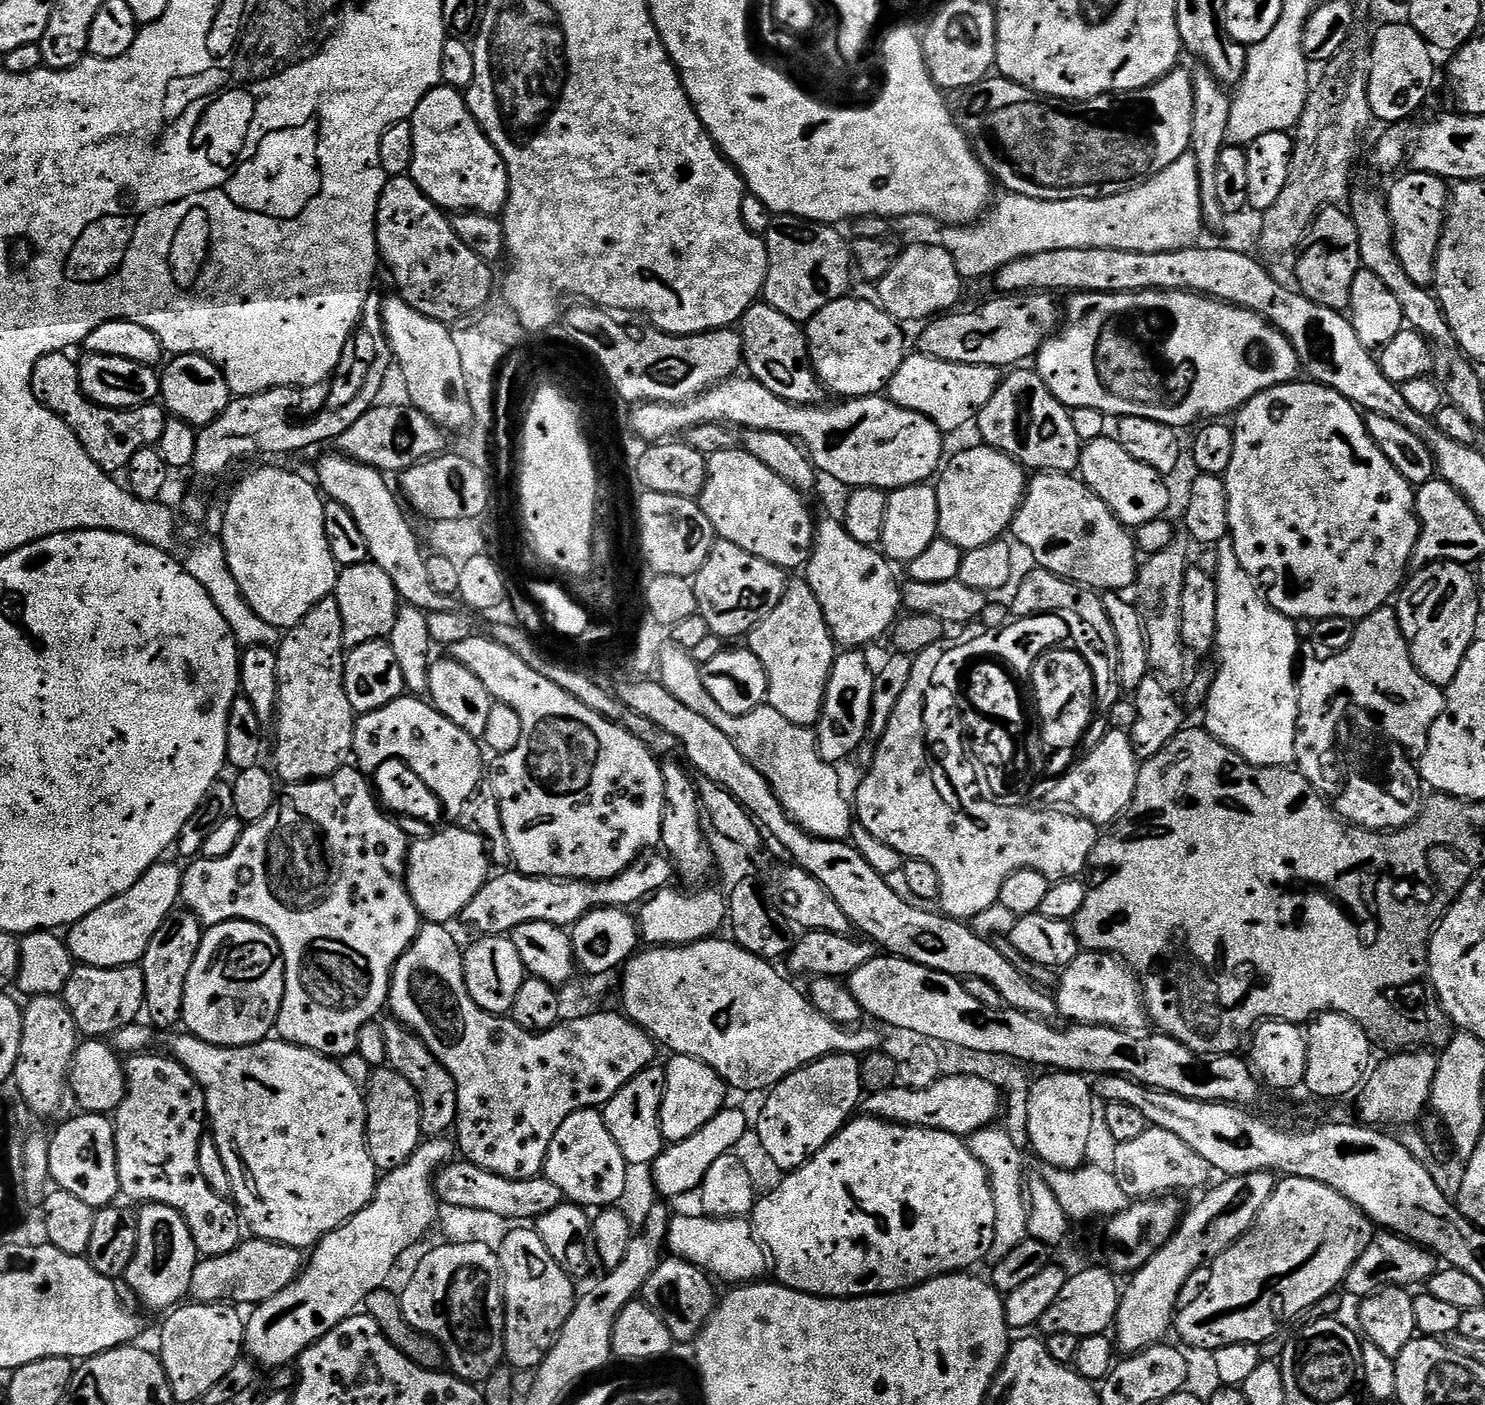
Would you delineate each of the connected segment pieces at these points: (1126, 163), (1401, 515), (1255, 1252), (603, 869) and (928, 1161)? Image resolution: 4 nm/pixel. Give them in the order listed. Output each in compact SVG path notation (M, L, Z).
M1177 66L1158 82L1150 87L1133 92L1118 92L1106 96L1096 96L1093 100L1079 102L1065 102L1051 96L1043 96L1040 92L1030 90L1026 86L1016 84L1012 80L1006 80L996 74L986 80L979 80L974 86L963 89L955 97L954 115L956 124L962 129L972 142L972 149L976 151L976 157L982 162L982 166L992 175L997 185L1004 187L1005 193L1026 198L1038 198L1039 200L1069 200L1070 198L1106 198L1114 194L1122 194L1126 190L1136 188L1139 184L1149 180L1154 174L1166 170L1170 162L1182 158L1192 146L1192 127L1194 126L1194 86L1192 85L1192 72Z
M1300 383L1278 384L1275 388L1267 388L1250 398L1250 402L1246 402L1244 407L1235 413L1234 458L1230 458L1230 466L1222 477L1230 506L1228 531L1234 554L1238 554L1238 562L1242 562L1242 570L1250 574L1250 578L1264 593L1265 600L1274 610L1278 610L1283 616L1292 617L1297 622L1315 622L1331 616L1359 622L1365 616L1385 607L1401 591L1409 575L1408 568L1410 569L1412 564L1412 555L1420 537L1420 519L1416 517L1416 493L1413 485L1392 465L1390 458L1386 458L1386 454L1378 450L1374 438L1368 433L1368 425L1361 409L1325 384Z
M1283 1177L1270 1194L1266 1206L1262 1206L1251 1230L1211 1261L1204 1289L1177 1311L1174 1332L1192 1348L1215 1350L1231 1344L1260 1345L1283 1329L1280 1327L1284 1320L1294 1319L1299 1312L1300 1315L1307 1313L1314 1302L1337 1291L1373 1235L1374 1225L1367 1214L1348 1198L1342 1198L1338 1190L1330 1190L1330 1186L1310 1178Z
M473 634L470 638L466 638L466 642L454 642L454 646L450 649L450 656L459 664L465 664L480 679L482 686L486 686L486 690L495 703L504 704L510 710L515 710L522 718L522 742L518 742L514 750L496 756L494 760L496 765L493 768L491 765L490 768L490 776L492 772L490 783L502 810L502 826L506 830L506 842L510 842L510 854L515 871L541 880L613 880L632 867L635 860L639 860L649 850L655 849L652 847L660 844L664 817L664 775L660 769L661 761L652 755L651 750L633 732L629 732L623 724L615 720L607 720L594 710L582 706L582 702L566 694L562 686L554 686L550 678L542 678L538 670L530 670L530 666L526 666L526 662L522 662L522 658L514 654L514 650L502 646L491 635Z
M853 1118L840 1129L833 1140L827 1144L823 1150L814 1157L809 1164L803 1164L794 1172L789 1172L783 1177L784 1181L777 1186L773 1192L768 1192L759 1197L755 1208L750 1213L750 1223L756 1229L756 1238L764 1245L767 1255L770 1257L771 1267L776 1268L775 1279L783 1284L786 1288L793 1288L796 1292L808 1292L811 1296L822 1296L825 1298L855 1298L857 1296L882 1296L889 1292L902 1292L905 1288L915 1288L917 1284L923 1284L926 1280L932 1280L936 1276L947 1276L953 1272L964 1272L972 1270L976 1263L987 1257L988 1251L994 1246L996 1241L996 1207L994 1206L994 1194L992 1193L992 1183L988 1177L988 1168L982 1161L972 1152L971 1147L961 1137L943 1132L942 1130L934 1130L933 1128L911 1128L908 1124L892 1124L888 1120L877 1120L875 1118Z

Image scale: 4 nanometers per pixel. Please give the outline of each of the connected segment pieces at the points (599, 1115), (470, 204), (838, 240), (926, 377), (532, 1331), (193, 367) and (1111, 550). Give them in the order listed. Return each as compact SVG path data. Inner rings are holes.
M583 1108L570 1114L550 1138L542 1174L562 1190L565 1201L589 1210L608 1210L627 1194L628 1172L630 1166L618 1150L618 1142L606 1130L603 1111Z
M431 88L411 118L414 134L412 181L445 213L481 212L499 217L508 205L508 167L472 117L467 99L457 89Z
M776 216L766 237L768 273L764 279L763 303L786 314L786 318L806 322L814 318L822 306L849 295L854 261L849 241L844 241L840 230L798 216Z
M923 354L915 355L905 355L902 366L898 366L898 374L894 374L894 378L890 378L886 395L898 406L902 406L906 410L914 410L918 414L930 418L930 422L934 422L934 426L938 426L945 434L951 434L951 432L958 431L959 428L966 427L971 420L973 423L979 417L980 411L986 406L986 402L990 402L990 398L994 398L1002 379L1001 369L994 366L942 362L938 358L930 358Z
M516 1226L513 1232L508 1232L504 1236L504 1241L498 1244L498 1255L500 1257L500 1275L502 1277L502 1291L504 1294L504 1360L512 1363L513 1369L531 1368L533 1370L540 1367L540 1363L546 1358L546 1354L550 1354L550 1350L554 1346L554 1342L558 1338L558 1334L562 1330L562 1326L566 1326L566 1318L570 1318L570 1314L574 1310L578 1299L578 1291L574 1285L573 1277L566 1274L566 1270L562 1270L562 1266L558 1266L558 1262L554 1262L554 1258L550 1258L550 1250L546 1250L542 1238L535 1230L528 1226Z
M186 354L185 356L172 356L163 365L160 372L159 399L163 407L175 419L186 422L199 430L205 428L210 422L214 422L214 418L218 418L218 414L226 410L228 401L233 399L233 395L228 389L228 383L222 374L220 365L215 364L209 356Z
M1036 472L1027 481L1024 501L1012 520L1015 543L1036 559L1039 567L1077 586L1101 593L1123 593L1138 579L1138 549L1133 533L1084 485L1067 472Z

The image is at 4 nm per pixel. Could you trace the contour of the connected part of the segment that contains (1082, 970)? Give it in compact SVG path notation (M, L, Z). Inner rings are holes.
M1081 951L1074 962L1063 969L1060 989L1054 992L1054 999L1065 1021L1073 1024L1097 1024L1107 1028L1122 1028L1125 1030L1140 1030L1143 1024L1149 1023L1147 1012L1144 1010L1144 998L1140 994L1140 981L1136 979L1132 969L1118 956L1109 956L1106 952Z

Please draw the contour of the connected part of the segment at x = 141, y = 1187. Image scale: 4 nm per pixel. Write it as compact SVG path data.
M132 1054L126 1060L126 1075L128 1077L128 1093L126 1098L120 1103L119 1108L114 1113L114 1127L116 1130L116 1157L118 1158L118 1182L120 1183L120 1191L126 1197L137 1200L137 1205L161 1204L162 1206L170 1206L174 1210L178 1210L188 1220L190 1226L190 1234L196 1243L197 1253L201 1257L221 1256L222 1254L230 1254L230 1250L234 1250L242 1243L242 1235L240 1236L240 1228L242 1232L242 1217L234 1207L231 1199L219 1196L207 1185L206 1179L202 1176L202 1171L198 1166L199 1142L206 1135L206 1098L204 1092L200 1089L200 1084L192 1075L185 1070L177 1060L173 1060L171 1055L152 1056L156 1054Z

